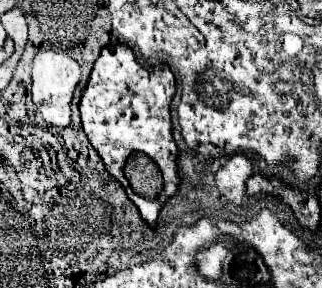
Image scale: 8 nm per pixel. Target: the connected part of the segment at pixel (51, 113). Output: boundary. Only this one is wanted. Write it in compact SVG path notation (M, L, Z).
M39 50L33 58L31 74L33 74L33 102L39 108L43 120L47 124L59 126L59 128L69 126L69 122L71 122L71 98L73 98L75 86L77 86L79 76L81 76L79 64L63 52Z

